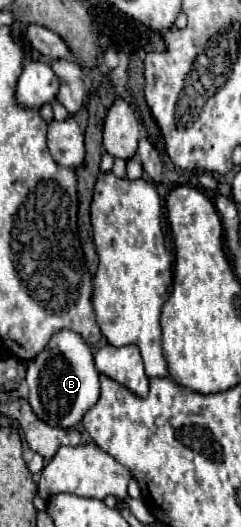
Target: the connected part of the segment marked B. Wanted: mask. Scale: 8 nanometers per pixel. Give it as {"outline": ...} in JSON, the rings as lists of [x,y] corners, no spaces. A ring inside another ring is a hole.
{"outline":[[[68,329],[58,331],[46,349],[28,361],[26,383],[30,387],[30,407],[38,419],[52,427],[70,429],[82,421],[84,413],[98,403],[100,383],[94,357],[84,339]]]}

